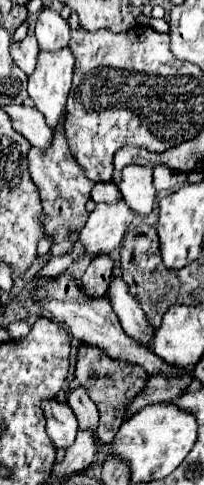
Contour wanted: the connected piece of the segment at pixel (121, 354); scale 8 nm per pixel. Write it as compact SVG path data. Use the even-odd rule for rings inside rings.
M63 274L59 278L35 278L35 292L33 298L47 310L51 312L55 322L61 322L77 340L83 342L91 342L95 346L99 346L107 356L111 358L121 358L133 364L139 364L145 368L145 372L155 374L155 372L179 372L179 368L167 364L165 360L159 360L159 356L155 356L151 350L143 348L141 344L137 344L135 340L129 340L117 320L117 314L113 312L111 300L109 296L101 296L101 298L91 298L85 296L79 280L73 278L73 274Z

